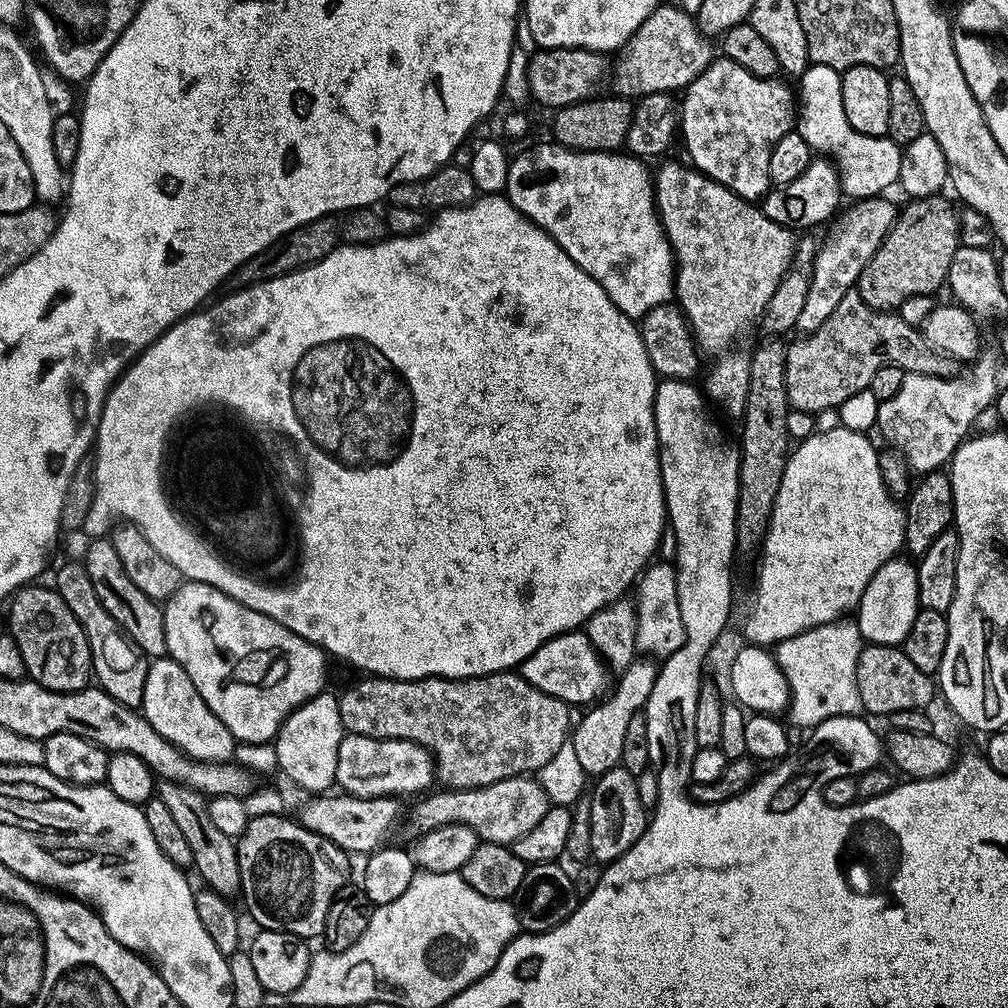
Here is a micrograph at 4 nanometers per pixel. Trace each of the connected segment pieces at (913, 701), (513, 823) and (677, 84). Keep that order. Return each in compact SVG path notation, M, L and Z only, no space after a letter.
M865 643L860 649L856 667L856 685L861 709L865 713L873 712L880 718L887 718L898 710L927 709L928 703L938 696L938 688L933 677L918 670L918 666L914 666L914 662L906 658L903 647L891 644Z
M531 775L511 776L494 782L485 788L453 788L451 790L432 790L416 804L412 812L412 824L421 833L442 826L461 824L470 826L485 844L512 845L515 840L527 834L542 818L546 818L550 801L546 790L542 790L539 779Z
M672 2L657 3L646 22L642 22L642 26L638 26L635 34L619 49L617 60L610 68L611 91L625 98L639 98L655 92L679 93L712 64L711 43L713 41L700 31L693 13L677 8Z

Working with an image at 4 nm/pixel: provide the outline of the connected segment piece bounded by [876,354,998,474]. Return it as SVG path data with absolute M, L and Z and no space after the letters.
M981 354L971 361L972 372L954 376L907 373L898 394L880 401L876 428L904 455L904 464L913 473L923 474L943 469L961 443L973 431L976 416L993 407L998 391L996 360Z

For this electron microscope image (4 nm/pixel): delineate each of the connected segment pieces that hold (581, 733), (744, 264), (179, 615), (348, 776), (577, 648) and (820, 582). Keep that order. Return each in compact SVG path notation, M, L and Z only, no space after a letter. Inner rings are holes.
M640 656L632 660L630 666L619 675L614 692L612 694L610 692L602 701L587 709L585 711L587 713L577 726L575 723L570 743L574 746L585 775L595 778L620 764L627 725L634 718L634 714L640 712L649 700L658 672L659 667L653 659Z
M665 159L660 169L654 172L654 187L656 189L656 213L660 216L660 224L664 228L664 232L668 235L668 241L672 247L672 254L676 257L676 291L674 293L675 303L684 312L685 318L688 319L688 326L692 330L692 339L696 341L697 347L703 352L705 357L712 359L712 365L703 373L704 384L702 383L702 391L713 405L717 404L722 411L728 416L743 417L747 406L747 388L750 386L750 366L749 353L747 351L740 352L739 340L744 340L748 336L748 331L765 315L770 298L774 298L774 290L778 290L778 286L782 282L782 278L788 273L792 267L792 256L796 252L798 243L793 229L786 226L778 226L778 222L770 222L770 218L766 218L763 207L757 206L753 201L744 200L738 194L734 194L726 186L722 186L718 182L714 182L709 176L704 176L695 168L687 163L679 164L676 160Z
M188 580L181 583L163 609L168 656L177 660L182 670L190 674L194 690L202 694L202 702L214 710L222 726L226 726L239 743L266 744L275 741L287 716L325 691L324 679L328 676L330 660L318 645L306 642L306 638L274 622L274 618L258 614L258 610L250 610L250 606L242 606L242 602L222 594L222 590L197 580Z
M346 734L338 747L335 787L341 793L361 798L400 798L411 792L423 793L431 789L435 780L436 761L432 753L409 740L379 740L366 738L362 734Z
M584 630L563 632L550 638L538 646L530 658L518 665L518 671L522 678L526 678L526 682L530 682L530 686L538 686L542 694L550 694L569 706L588 706L599 701L605 695L604 687L608 684L608 676L610 677L609 669L594 650L587 631Z
M843 426L828 428L825 432L813 431L812 435L799 441L791 449L786 462L785 473L782 475L781 486L778 488L777 497L774 500L772 517L769 519L768 531L764 536L762 547L759 549L760 565L756 568L756 593L752 596L752 605L748 608L748 617L744 620L744 636L749 645L775 646L781 644L786 638L794 638L814 626L822 626L826 622L834 622L847 617L859 605L862 594L874 578L877 570L884 565L885 557L880 556L880 548L884 552L896 554L899 548L905 547L904 542L904 522L906 512L892 496L887 493L884 485L886 476L880 472L880 456L876 453L876 448L867 439L865 433L855 432Z

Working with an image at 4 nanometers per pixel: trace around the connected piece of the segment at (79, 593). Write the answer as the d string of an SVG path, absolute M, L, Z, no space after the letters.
M83 563L62 565L56 572L54 587L62 602L66 602L70 610L74 610L74 618L78 618L78 622L84 627L84 633L90 642L95 683L103 692L110 694L110 698L122 702L122 706L139 709L146 694L149 657L120 629L118 622L110 618L110 610L106 610L106 606L98 602L94 582L90 582L90 574L86 574Z

